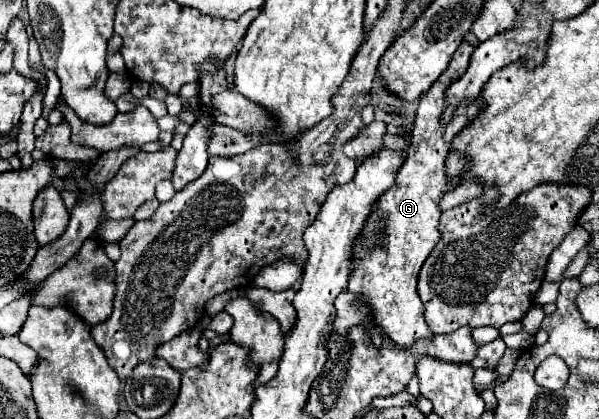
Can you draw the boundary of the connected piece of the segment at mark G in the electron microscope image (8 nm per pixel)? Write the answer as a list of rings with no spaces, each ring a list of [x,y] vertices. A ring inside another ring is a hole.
[[[462,41],[460,47],[454,51],[448,69],[420,97],[408,155],[396,173],[396,183],[394,187],[384,191],[380,201],[376,201],[376,207],[372,207],[372,215],[368,215],[368,223],[364,223],[352,247],[348,291],[360,295],[360,299],[356,301],[370,307],[374,323],[382,327],[386,337],[404,347],[412,345],[416,339],[432,337],[432,331],[428,331],[428,323],[424,319],[424,305],[416,291],[416,281],[432,247],[436,247],[436,243],[440,241],[438,221],[442,211],[438,203],[444,193],[462,183],[460,175],[456,179],[450,179],[446,173],[446,157],[452,139],[464,127],[468,127],[472,119],[476,119],[482,107],[480,97],[476,97],[472,99],[472,103],[464,103],[464,107],[456,109],[456,115],[452,115],[452,123],[440,123],[440,115],[444,113],[444,91],[450,87],[450,83],[458,81],[466,73],[472,51],[474,45]]]

